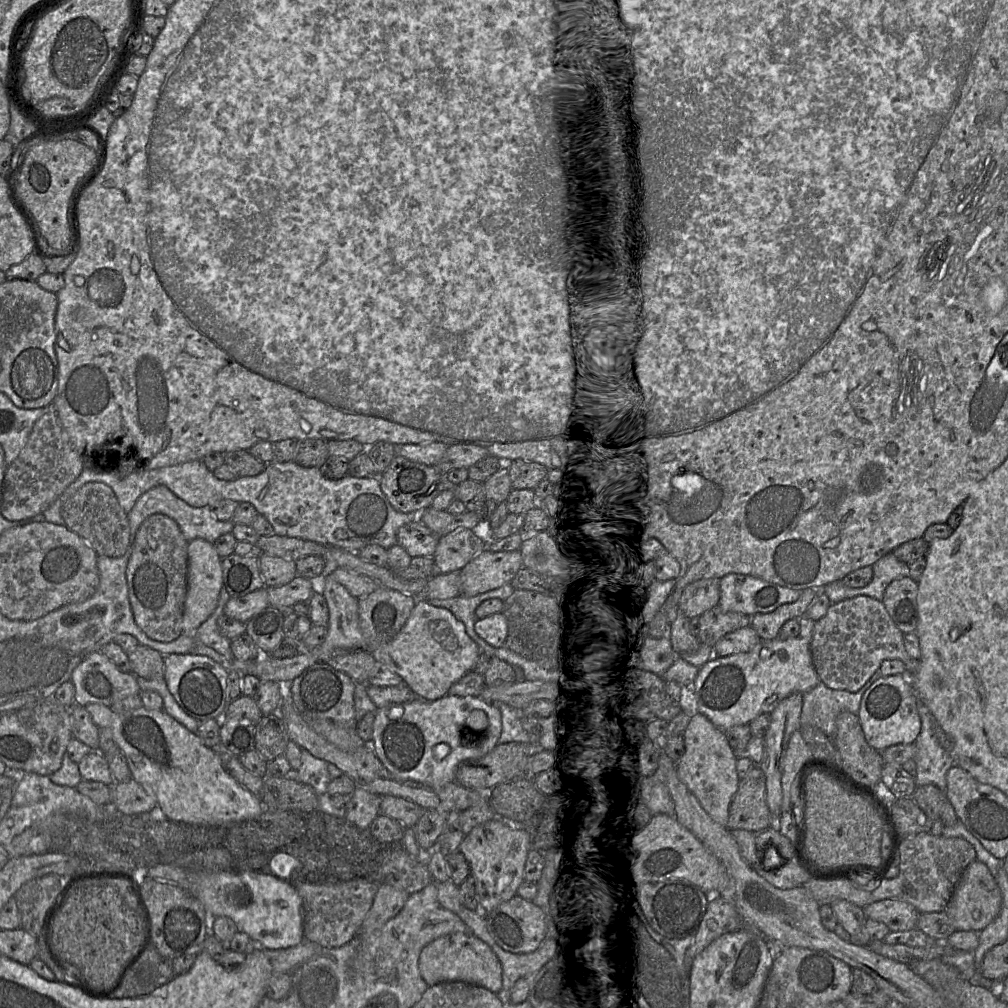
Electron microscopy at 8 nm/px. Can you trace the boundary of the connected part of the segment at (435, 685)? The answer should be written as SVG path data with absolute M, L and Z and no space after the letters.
M418 598L400 631L388 642L372 649L376 661L387 665L403 682L424 700L437 700L470 672L481 654L478 644L466 633L465 625L448 609L435 607Z

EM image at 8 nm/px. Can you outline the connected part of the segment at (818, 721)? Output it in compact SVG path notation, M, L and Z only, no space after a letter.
M878 670L857 692L830 689L820 681L803 694L801 726L817 727L833 741L837 715L843 711L858 715L865 691L881 677Z

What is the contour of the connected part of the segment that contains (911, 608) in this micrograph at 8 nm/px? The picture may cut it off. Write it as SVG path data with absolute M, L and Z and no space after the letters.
M910 577L892 581L882 603L896 627L903 633L916 632L918 626L918 583Z

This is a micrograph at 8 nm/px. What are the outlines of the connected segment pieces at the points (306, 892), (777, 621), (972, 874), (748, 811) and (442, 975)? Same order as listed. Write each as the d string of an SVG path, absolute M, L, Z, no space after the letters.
M367 878L327 884L293 885L302 901L305 940L327 949L342 947L357 935L379 888L377 883Z
M805 589L794 603L781 605L770 613L752 616L751 626L762 640L776 639L784 623L804 615L821 591L823 590Z
M975 859L963 871L944 911L956 931L979 932L996 919L1001 909L1002 894L995 877L986 864Z
M755 764L741 778L729 810L727 828L759 833L772 826L772 815L766 802L766 776Z
M456 932L427 944L419 956L419 971L429 987L442 982L465 982L496 994L502 988L502 967L492 949L473 934Z

